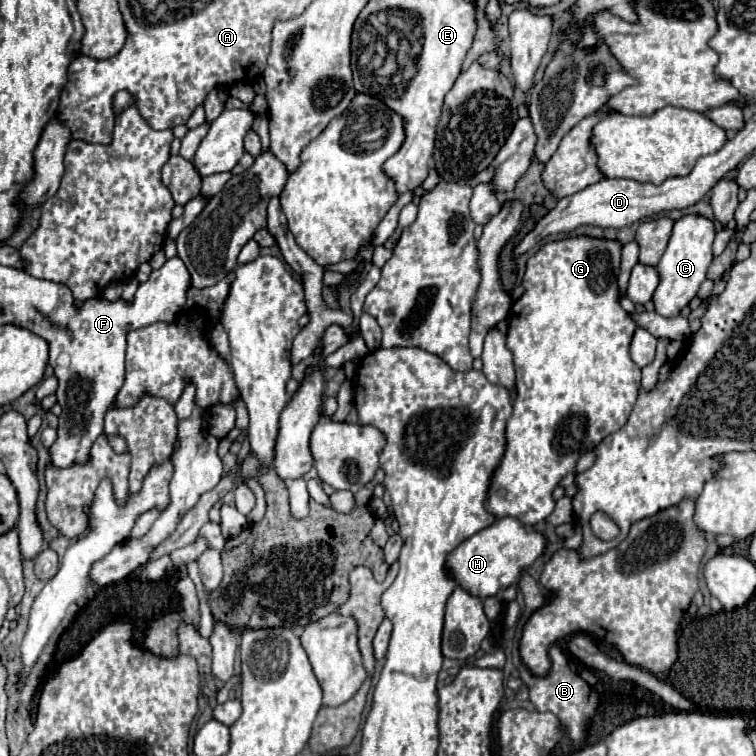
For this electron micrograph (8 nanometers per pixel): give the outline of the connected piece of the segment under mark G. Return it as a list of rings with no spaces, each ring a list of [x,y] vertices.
[[[580,236],[580,238],[566,238],[566,240],[558,240],[558,242],[550,242],[546,246],[542,246],[526,264],[526,274],[524,274],[524,296],[520,300],[514,302],[510,314],[508,314],[508,348],[514,354],[514,366],[516,366],[516,388],[518,388],[518,398],[514,400],[514,412],[512,418],[506,424],[506,450],[502,456],[502,462],[498,464],[498,470],[494,470],[492,480],[490,480],[490,488],[486,494],[486,510],[490,510],[490,514],[494,514],[496,518],[518,518],[524,526],[534,526],[538,522],[542,522],[544,518],[548,518],[548,514],[554,510],[554,498],[552,498],[552,490],[556,488],[556,484],[574,470],[578,458],[586,452],[590,452],[592,448],[598,446],[598,442],[602,442],[602,438],[606,438],[608,434],[620,430],[630,412],[632,406],[636,402],[636,394],[640,388],[640,368],[632,362],[628,346],[630,340],[634,336],[636,324],[630,318],[628,312],[624,312],[618,304],[618,272],[620,272],[620,250],[622,244],[614,242],[614,240],[600,240],[600,238],[588,238],[588,236]]]

